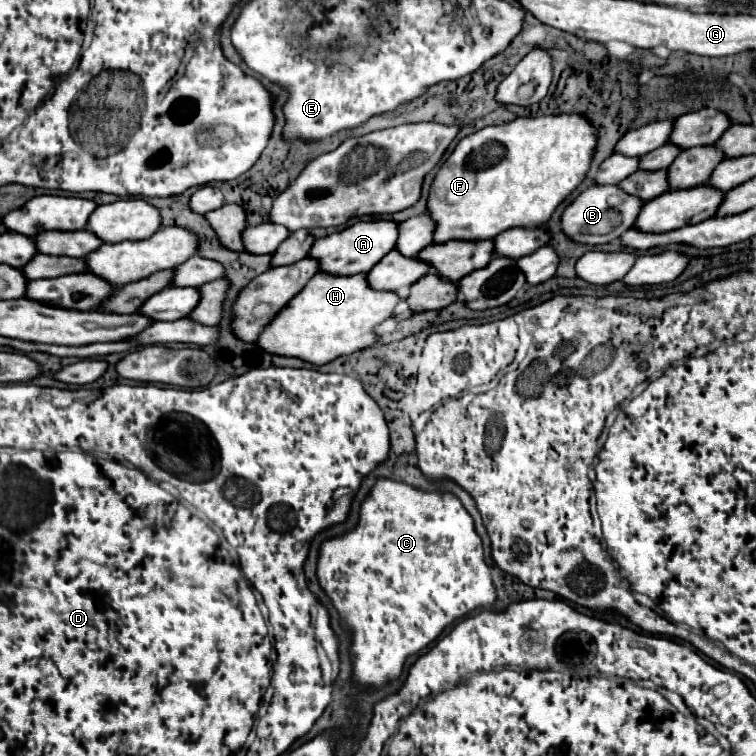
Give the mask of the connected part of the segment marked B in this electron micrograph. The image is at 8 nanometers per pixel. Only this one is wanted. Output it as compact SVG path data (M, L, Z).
M592 186L564 208L560 216L560 230L566 234L568 240L578 244L606 244L632 228L632 220L636 220L636 212L640 212L642 204L644 202L634 200L634 196L624 196L618 186Z

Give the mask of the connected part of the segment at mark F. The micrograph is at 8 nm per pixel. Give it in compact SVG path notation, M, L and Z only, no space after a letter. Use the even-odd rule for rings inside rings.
M576 114L516 118L502 126L482 128L458 142L454 152L436 172L428 194L428 216L434 220L436 230L432 244L450 240L492 240L510 228L538 228L544 224L556 206L584 180L592 148L596 146L596 128L588 126L586 118Z

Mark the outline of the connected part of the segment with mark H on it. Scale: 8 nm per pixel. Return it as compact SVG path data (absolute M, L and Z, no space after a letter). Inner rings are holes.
M318 272L314 278L308 280L308 284L292 300L288 300L288 304L274 316L274 320L264 326L262 334L256 340L256 346L274 356L300 358L314 366L324 366L324 364L336 360L338 356L348 356L348 354L354 354L358 350L372 346L378 340L378 336L374 334L374 326L378 326L386 318L390 318L398 302L400 302L400 298L396 292L394 294L376 292L376 290L368 288L364 274L328 276L328 274Z

